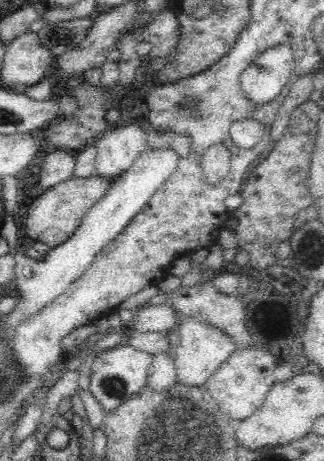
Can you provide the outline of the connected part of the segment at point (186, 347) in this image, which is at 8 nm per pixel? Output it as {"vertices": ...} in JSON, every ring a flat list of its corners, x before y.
{"vertices":[[180,316,175,331,179,337,174,358,176,382,183,386,203,386,229,355,239,348,228,334,216,326,209,326,191,317]]}

